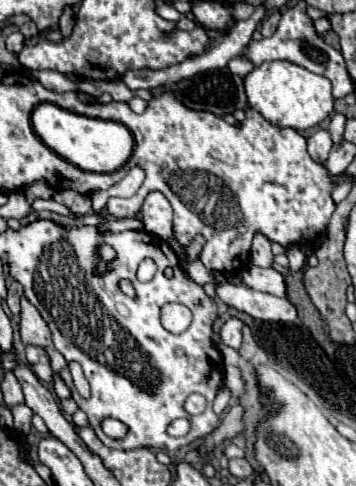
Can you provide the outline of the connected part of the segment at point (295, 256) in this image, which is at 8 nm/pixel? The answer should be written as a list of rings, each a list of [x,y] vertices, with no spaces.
[[[290,246],[290,248],[286,250],[286,256],[288,256],[288,260],[290,260],[288,268],[290,268],[292,272],[298,272],[298,270],[304,268],[304,264],[306,264],[306,252],[304,252],[302,246]]]

